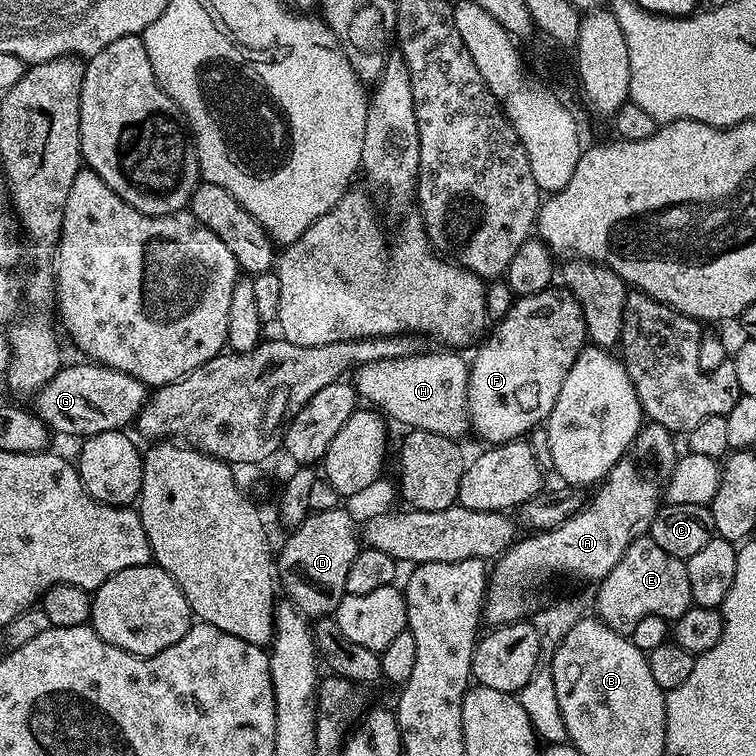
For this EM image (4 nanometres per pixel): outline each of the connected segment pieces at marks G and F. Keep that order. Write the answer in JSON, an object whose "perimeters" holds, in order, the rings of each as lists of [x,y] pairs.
{"perimeters":[[[[80,362],[74,366],[65,365],[61,370],[50,379],[40,389],[37,389],[33,397],[34,405],[32,410],[34,414],[45,423],[51,430],[70,436],[80,436],[87,438],[94,433],[119,431],[127,427],[139,415],[140,409],[143,408],[144,401],[147,399],[148,392],[145,385],[132,376],[123,375],[111,368],[103,365],[95,365],[91,362]]],[[[549,286],[540,292],[519,297],[512,303],[505,316],[487,333],[486,339],[475,349],[476,357],[470,360],[466,416],[470,421],[470,428],[482,439],[488,440],[484,442],[489,445],[506,444],[509,440],[527,437],[527,432],[535,424],[543,425],[547,421],[558,398],[558,390],[562,390],[566,374],[574,364],[574,358],[585,345],[583,310],[572,291],[564,286],[556,287]]]]}

